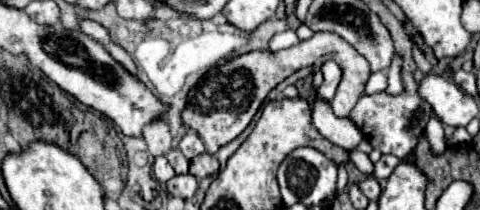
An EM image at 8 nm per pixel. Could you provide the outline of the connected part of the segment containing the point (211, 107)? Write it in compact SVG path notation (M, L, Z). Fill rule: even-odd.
M316 32L310 40L304 40L292 48L270 52L270 50L256 50L242 54L224 66L218 66L210 70L200 82L190 90L188 104L182 112L182 120L186 126L196 130L206 146L208 154L214 154L220 146L234 140L244 128L250 124L254 114L258 112L262 100L266 94L276 88L282 80L286 80L290 74L298 72L304 66L320 66L324 60L334 60L342 68L342 92L336 92L336 98L332 100L332 110L338 118L346 118L358 98L364 92L364 84L370 76L370 66L366 58L362 58L348 42L342 42L336 34L322 34Z

